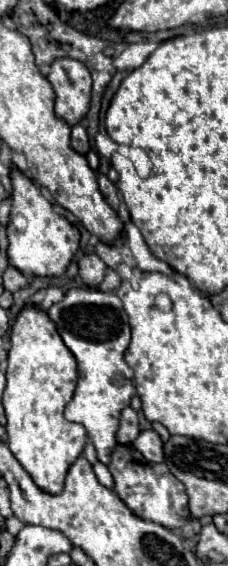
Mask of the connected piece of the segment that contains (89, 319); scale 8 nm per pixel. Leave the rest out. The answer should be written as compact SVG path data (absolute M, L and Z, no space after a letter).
M70 288L64 294L64 300L48 308L48 316L78 362L76 392L68 402L64 416L86 428L88 440L98 452L98 460L108 466L110 454L118 444L116 430L120 412L130 406L130 400L136 394L134 372L124 362L124 352L130 344L128 316L114 292L102 292L96 288Z

